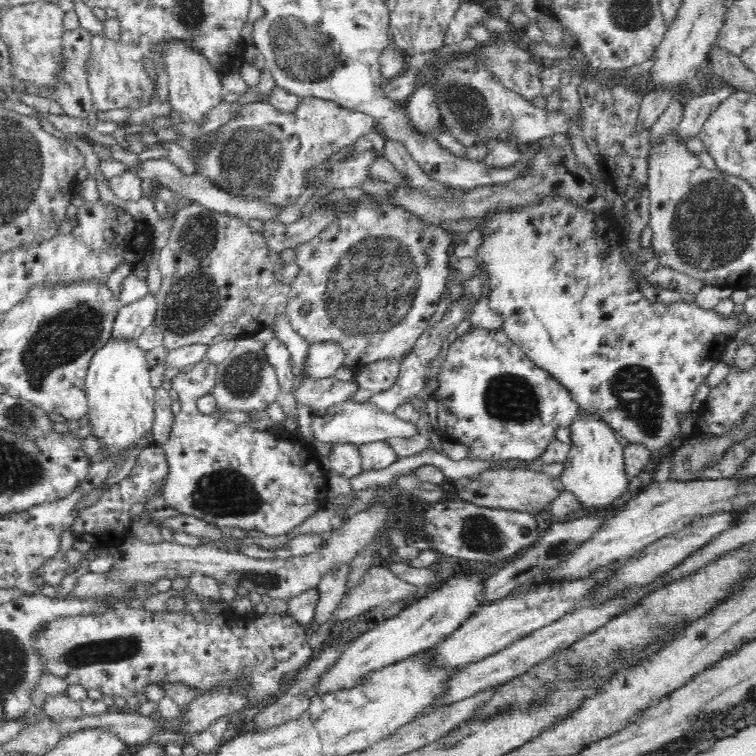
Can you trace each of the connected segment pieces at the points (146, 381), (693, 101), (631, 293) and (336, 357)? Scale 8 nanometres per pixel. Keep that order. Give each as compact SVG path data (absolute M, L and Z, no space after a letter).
M111 340L93 356L85 379L85 396L88 400L88 422L92 426L92 435L100 444L100 454L104 449L104 458L120 462L126 452L136 450L138 444L150 436L156 415L151 370L146 351L132 340Z
M727 85L722 88L712 88L708 93L692 96L685 100L682 103L683 115L676 127L675 138L682 144L686 144L692 136L698 135L707 117L734 91L734 87Z
M550 196L544 198L536 206L527 208L516 208L508 212L498 212L484 218L482 227L483 243L477 250L477 262L486 265L488 268L488 286L490 292L488 301L490 308L496 314L501 316L503 323L501 329L507 334L507 337L513 342L515 348L524 349L528 358L533 364L542 368L549 376L566 388L572 401L576 403L579 413L584 415L594 415L601 419L602 423L608 424L608 427L618 438L624 438L629 444L638 444L646 449L658 450L668 446L671 440L676 436L682 436L682 420L686 420L691 413L692 400L700 384L704 384L707 376L716 365L716 352L720 348L724 350L728 336L736 336L736 332L754 322L748 320L744 311L737 316L731 313L729 316L722 316L712 310L704 310L695 302L674 302L672 304L660 304L659 302L650 302L639 289L639 283L633 277L633 268L626 263L626 260L620 256L620 248L604 248L600 254L600 231L605 231L604 219L608 218L607 213L592 213L582 210L575 204L568 204L565 198L559 196Z
M330 341L309 343L301 372L298 376L312 379L333 378L336 370L344 366L344 353Z

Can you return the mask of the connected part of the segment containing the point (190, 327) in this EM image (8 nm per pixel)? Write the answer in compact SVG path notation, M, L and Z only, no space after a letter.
M190 202L190 204L180 208L174 214L173 225L168 239L168 244L157 250L156 263L162 273L160 292L156 294L157 311L153 320L160 330L163 332L163 346L170 352L171 350L180 348L184 345L205 344L210 347L222 340L240 340L244 337L252 337L263 328L269 328L271 320L278 314L285 312L287 296L289 293L289 285L278 281L276 272L284 268L284 264L280 263L280 257L274 255L272 250L266 246L264 237L254 230L250 229L248 222L239 216L230 216L221 212L213 211L201 204Z

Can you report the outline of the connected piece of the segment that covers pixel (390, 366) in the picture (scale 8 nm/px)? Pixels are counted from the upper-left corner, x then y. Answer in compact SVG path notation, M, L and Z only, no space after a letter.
M392 360L370 364L358 374L356 381L359 387L370 390L372 395L387 392L399 376L399 366L400 364Z

